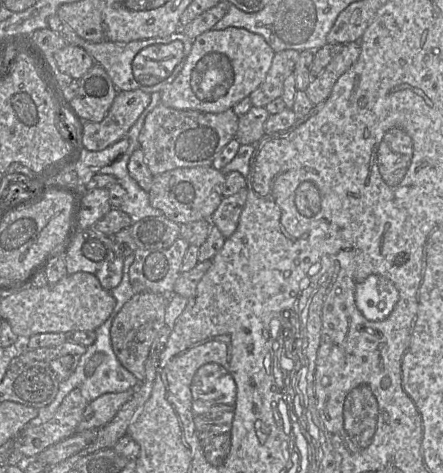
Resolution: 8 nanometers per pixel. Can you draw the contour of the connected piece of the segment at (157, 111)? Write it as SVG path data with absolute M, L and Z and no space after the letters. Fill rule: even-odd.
M160 102L147 115L139 134L139 143L151 174L156 176L177 168L211 166L215 157L235 139L238 118L232 109L208 113L174 109Z

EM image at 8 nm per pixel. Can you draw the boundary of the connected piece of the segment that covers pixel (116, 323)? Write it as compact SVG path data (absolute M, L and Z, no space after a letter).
M152 292L134 294L114 318L110 337L113 351L122 366L131 372L139 382L145 378L145 363L150 348L164 324L164 316L170 295Z

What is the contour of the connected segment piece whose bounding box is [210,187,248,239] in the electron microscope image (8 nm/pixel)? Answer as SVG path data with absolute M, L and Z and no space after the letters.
M247 187L231 196L223 197L212 214L210 222L220 230L226 239L236 231L247 197Z

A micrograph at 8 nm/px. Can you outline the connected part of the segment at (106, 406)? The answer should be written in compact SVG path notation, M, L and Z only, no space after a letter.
M134 389L120 393L105 393L89 402L77 426L77 432L99 429L109 423L133 394Z

